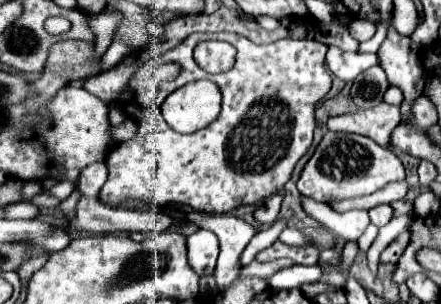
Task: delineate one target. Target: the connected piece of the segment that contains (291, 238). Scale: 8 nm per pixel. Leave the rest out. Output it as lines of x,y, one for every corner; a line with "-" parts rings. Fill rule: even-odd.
286,228
282,231
279,237
280,241
295,246
311,245
311,240
307,239
299,230

